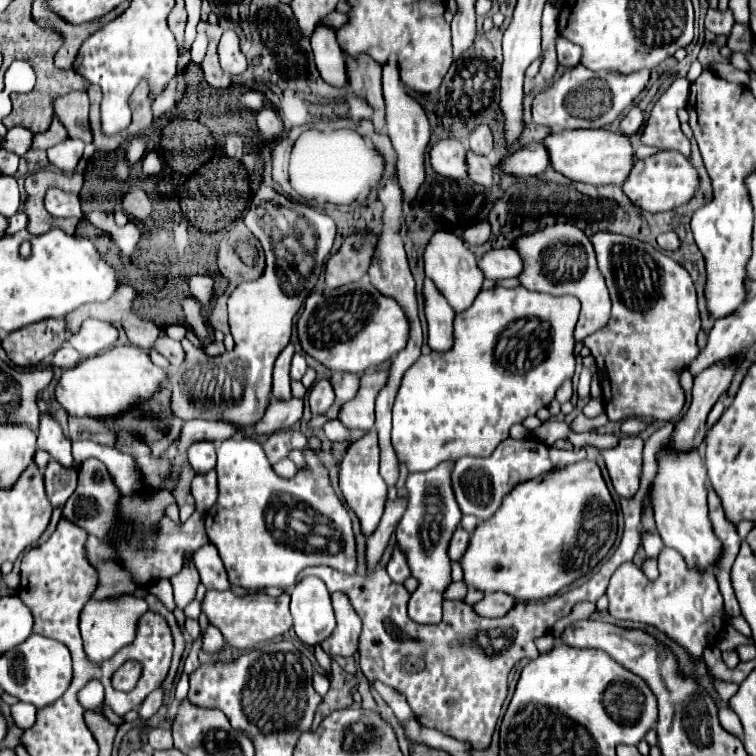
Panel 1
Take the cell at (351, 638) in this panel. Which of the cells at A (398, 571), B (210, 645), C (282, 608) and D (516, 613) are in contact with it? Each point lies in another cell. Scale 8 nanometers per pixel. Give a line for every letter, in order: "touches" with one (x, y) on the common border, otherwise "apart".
A: apart
B: apart
C: apart
D: touches (355, 613)

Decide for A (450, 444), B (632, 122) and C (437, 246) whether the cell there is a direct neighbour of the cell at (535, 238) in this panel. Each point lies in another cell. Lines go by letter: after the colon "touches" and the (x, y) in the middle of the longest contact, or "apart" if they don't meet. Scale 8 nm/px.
A: touches (560, 295)
B: apart
C: apart

